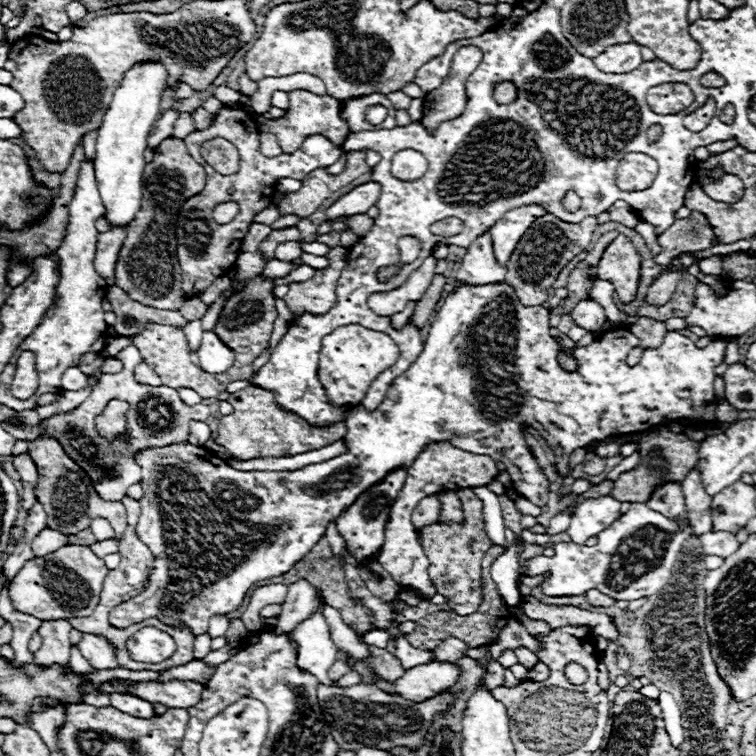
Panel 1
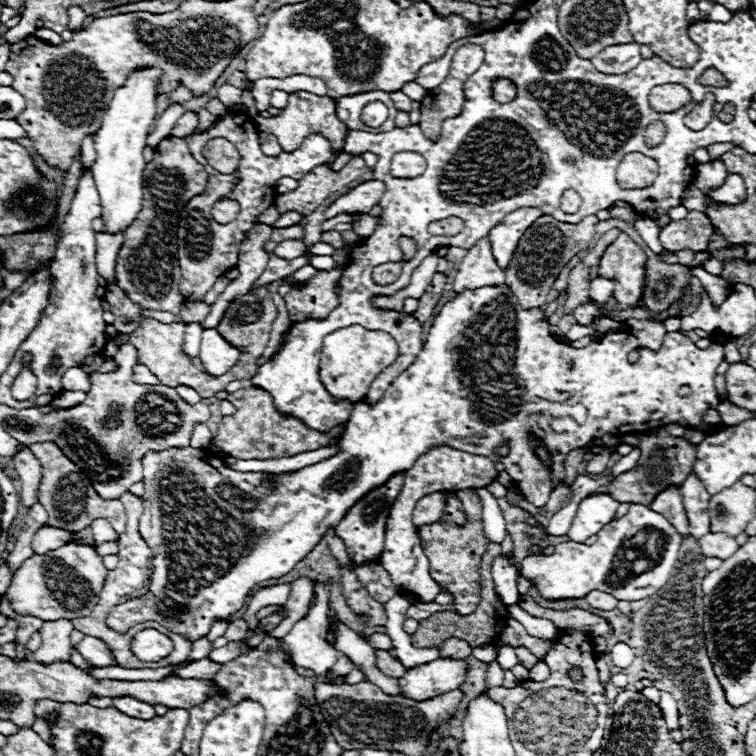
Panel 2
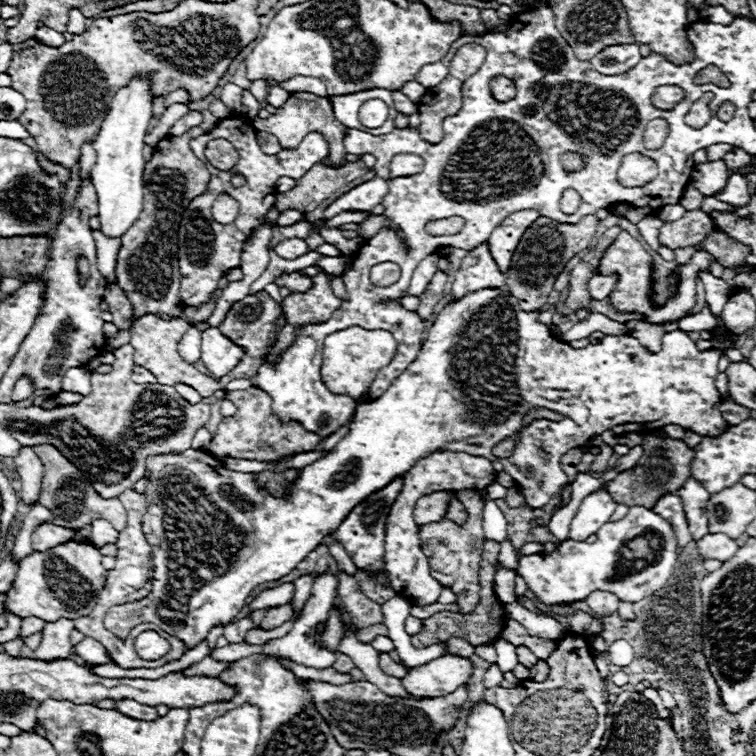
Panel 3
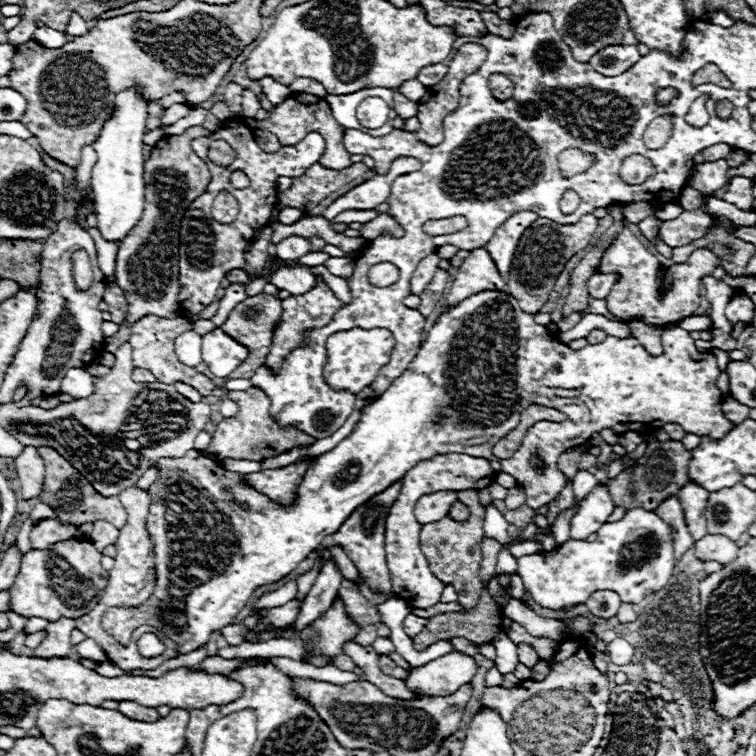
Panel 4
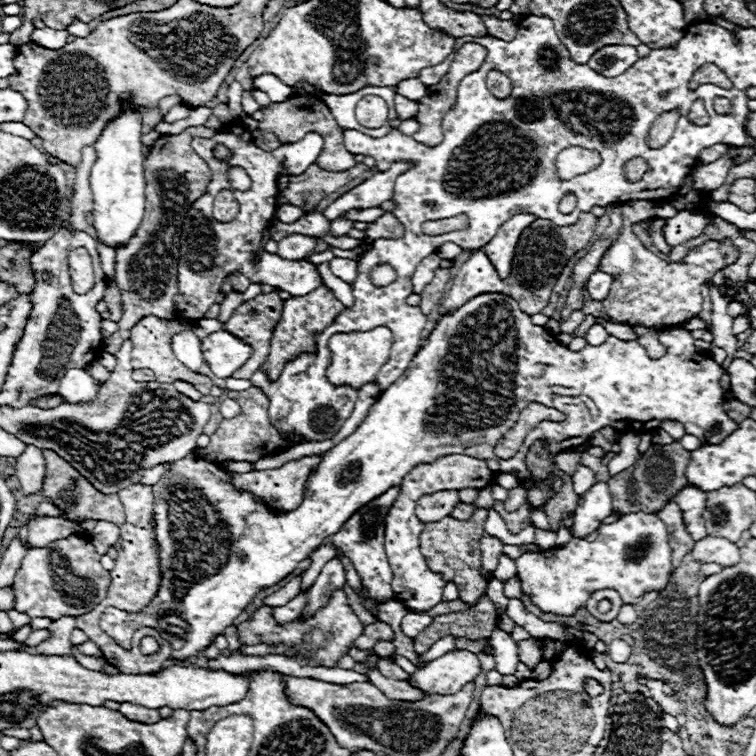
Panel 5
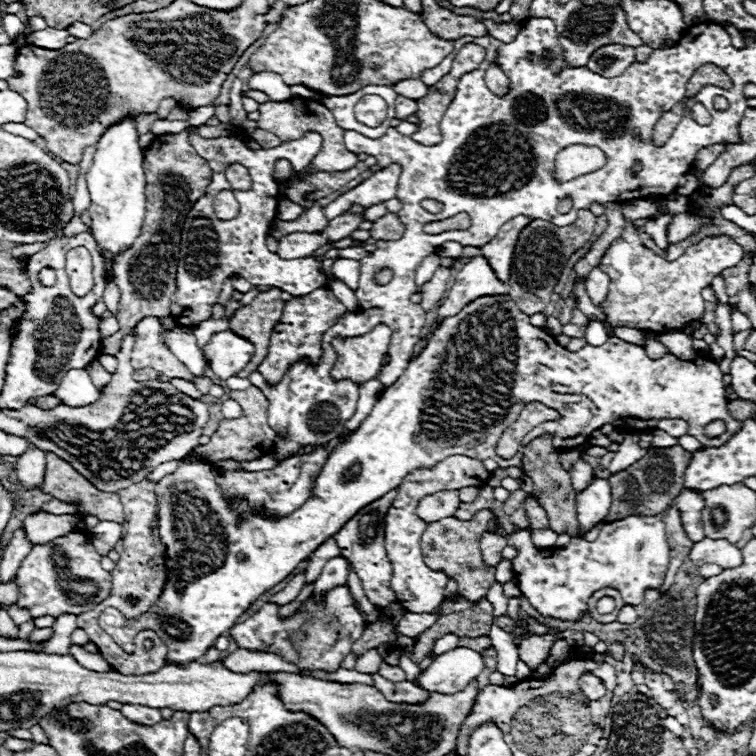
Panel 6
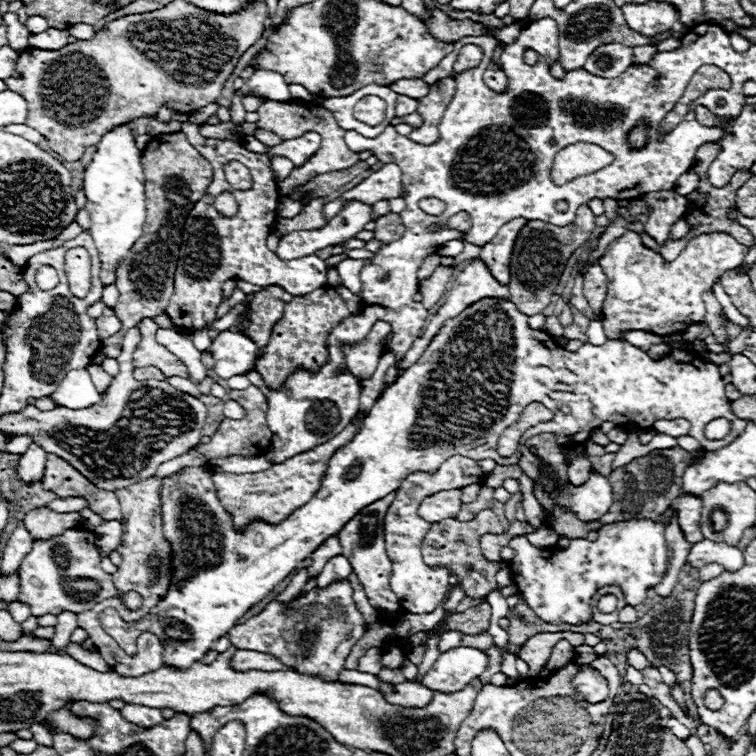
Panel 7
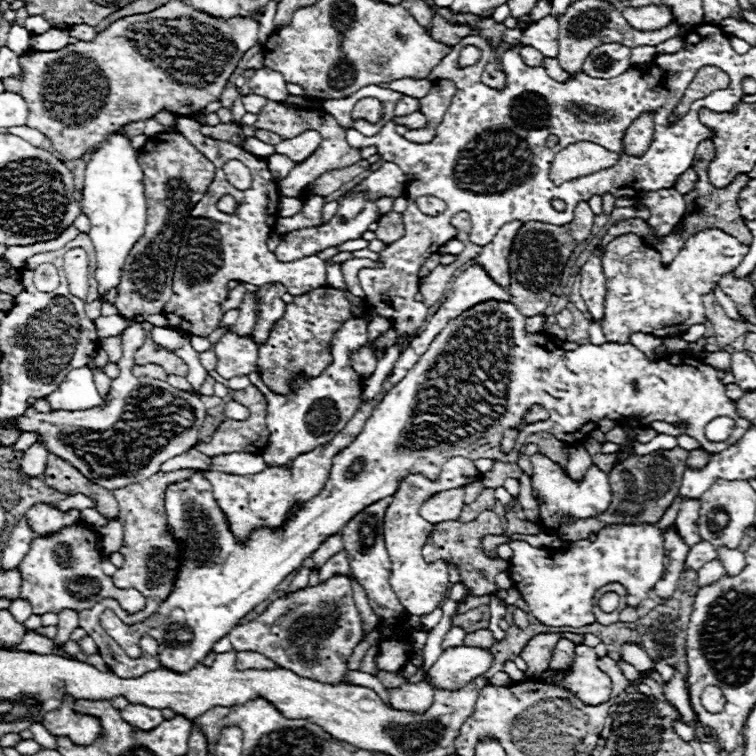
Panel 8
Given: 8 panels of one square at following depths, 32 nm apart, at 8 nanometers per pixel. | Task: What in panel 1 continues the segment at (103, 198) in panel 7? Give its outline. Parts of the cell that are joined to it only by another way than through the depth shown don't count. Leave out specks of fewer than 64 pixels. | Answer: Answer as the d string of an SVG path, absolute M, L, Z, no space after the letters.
M136 64L124 76L122 86L114 92L114 98L102 118L96 138L96 160L94 176L102 204L106 208L104 218L112 226L126 226L134 220L142 202L142 172L144 172L144 150L150 136L152 124L158 118L160 96L164 92L168 72L160 64Z

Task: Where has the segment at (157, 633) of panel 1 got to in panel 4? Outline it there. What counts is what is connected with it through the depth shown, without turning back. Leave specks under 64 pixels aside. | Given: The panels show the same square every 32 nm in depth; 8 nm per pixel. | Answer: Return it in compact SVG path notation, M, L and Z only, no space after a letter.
M144 634L140 640L138 640L138 650L142 656L146 658L152 658L152 656L158 656L164 652L164 644L154 636L154 634Z

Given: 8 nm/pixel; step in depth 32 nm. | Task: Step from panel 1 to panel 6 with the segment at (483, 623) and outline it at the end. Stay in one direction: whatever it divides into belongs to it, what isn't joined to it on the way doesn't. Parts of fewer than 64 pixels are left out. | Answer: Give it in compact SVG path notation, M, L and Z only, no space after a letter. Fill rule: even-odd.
M486 532L486 534L480 538L480 548L482 548L482 556L484 556L486 564L490 564L490 566L498 564L498 562L502 560L502 558L500 558L500 552L502 552L504 546L506 546L506 538L504 538L504 536ZM482 598L474 608L468 608L464 612L454 612L454 614L446 614L442 616L432 628L428 628L426 632L420 634L416 646L412 648L412 656L410 660L420 664L424 654L432 648L432 642L438 640L444 634L458 634L458 636L484 636L490 632L490 624L492 624L492 604Z

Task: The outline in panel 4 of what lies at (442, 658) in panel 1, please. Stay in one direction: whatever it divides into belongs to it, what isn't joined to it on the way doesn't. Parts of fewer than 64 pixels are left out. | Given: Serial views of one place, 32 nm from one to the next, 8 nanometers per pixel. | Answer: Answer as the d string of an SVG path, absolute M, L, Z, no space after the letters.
M452 638L452 646L453 651L462 652L464 654L468 654L470 656L473 656L475 654L478 654L478 644L474 644L465 638Z

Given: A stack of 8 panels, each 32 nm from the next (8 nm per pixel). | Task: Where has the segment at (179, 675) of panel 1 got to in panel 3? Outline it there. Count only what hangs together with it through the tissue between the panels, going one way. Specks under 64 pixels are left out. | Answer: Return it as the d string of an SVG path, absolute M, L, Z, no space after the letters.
M206 656L202 662L190 666L184 670L186 676L192 676L192 674L206 674L206 676L218 676L222 670L226 670L230 664L228 662L218 662L214 660L212 656Z

